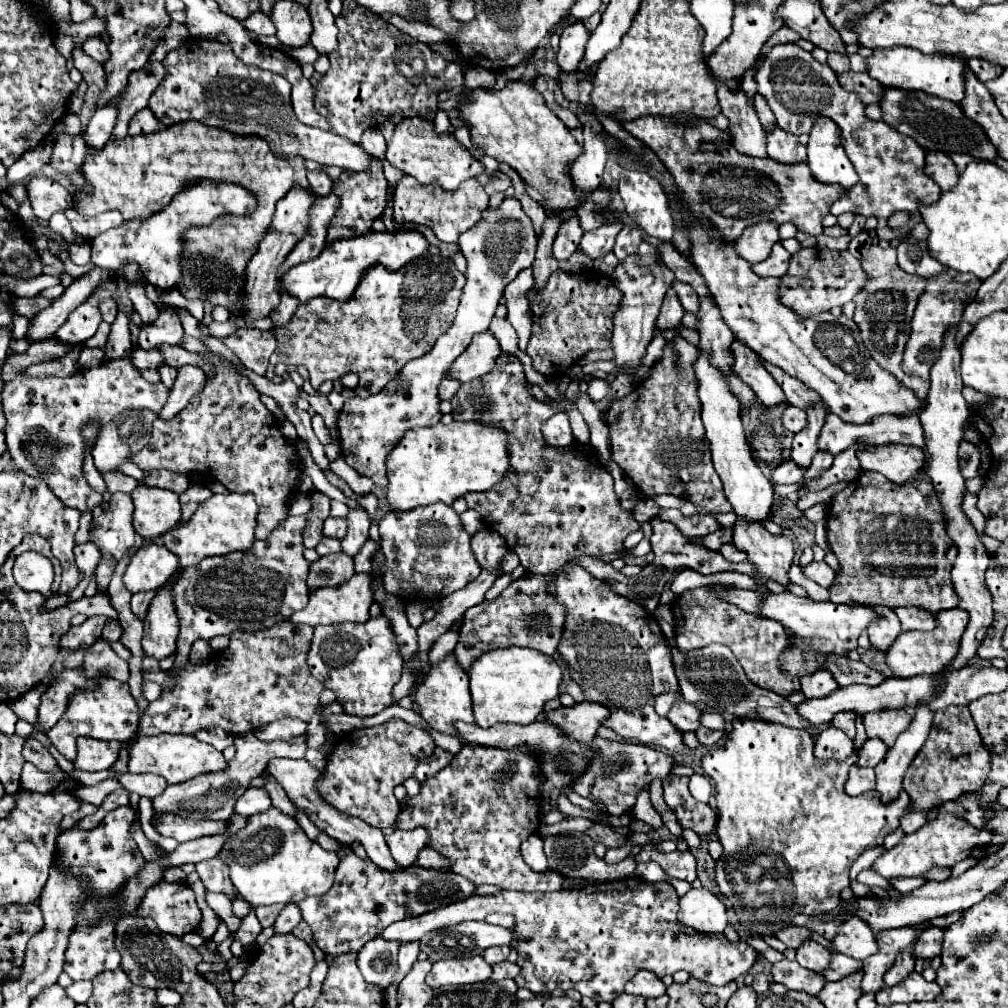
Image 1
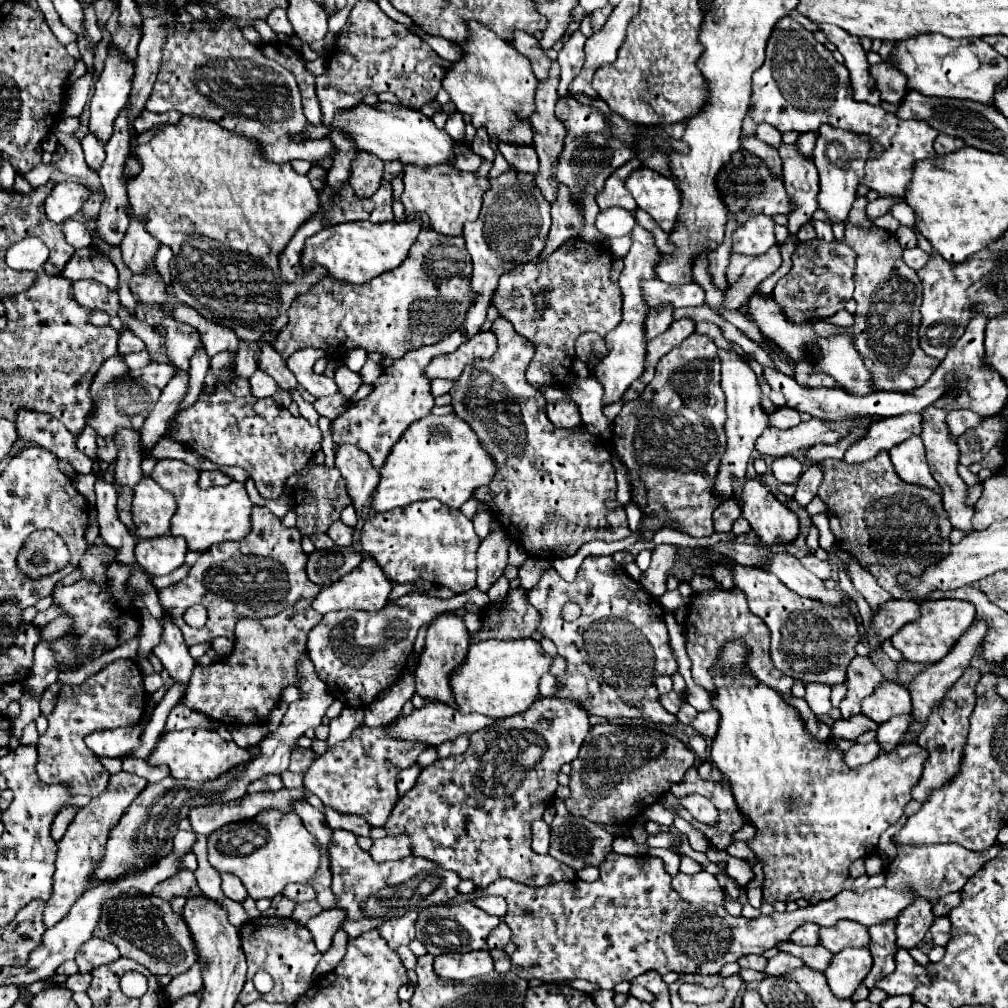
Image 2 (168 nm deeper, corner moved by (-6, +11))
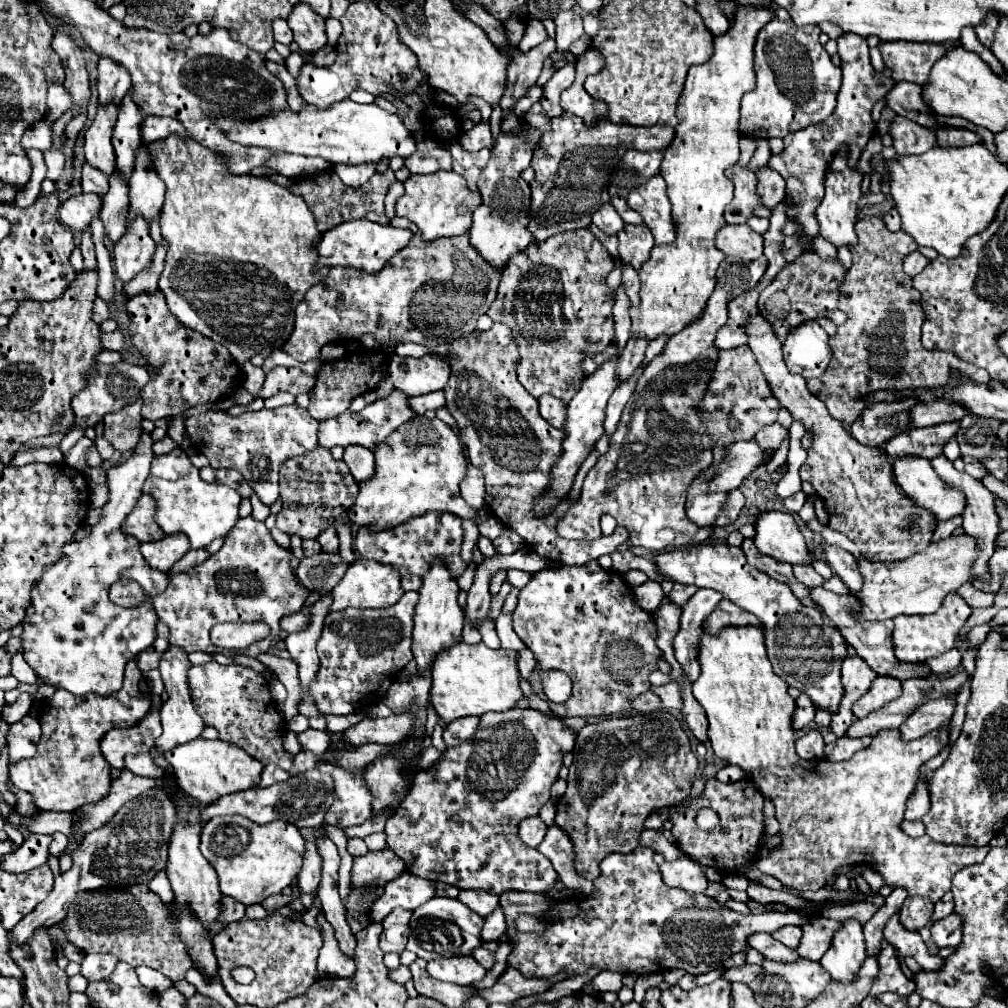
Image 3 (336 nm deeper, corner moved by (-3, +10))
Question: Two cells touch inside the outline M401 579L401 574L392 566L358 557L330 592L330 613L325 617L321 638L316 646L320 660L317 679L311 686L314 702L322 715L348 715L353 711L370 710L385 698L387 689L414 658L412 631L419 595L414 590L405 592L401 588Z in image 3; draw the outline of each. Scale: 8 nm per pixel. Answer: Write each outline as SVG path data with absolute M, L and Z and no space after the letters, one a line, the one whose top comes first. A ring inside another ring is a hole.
M358 557L348 566L341 582L330 592L332 604L330 612L339 612L347 608L380 609L392 607L406 593L401 588L402 576L392 566Z
M409 590L392 607L347 608L327 614L316 646L320 660L317 679L311 686L314 702L322 715L368 711L385 698L387 689L414 658L412 631L418 597L418 591Z

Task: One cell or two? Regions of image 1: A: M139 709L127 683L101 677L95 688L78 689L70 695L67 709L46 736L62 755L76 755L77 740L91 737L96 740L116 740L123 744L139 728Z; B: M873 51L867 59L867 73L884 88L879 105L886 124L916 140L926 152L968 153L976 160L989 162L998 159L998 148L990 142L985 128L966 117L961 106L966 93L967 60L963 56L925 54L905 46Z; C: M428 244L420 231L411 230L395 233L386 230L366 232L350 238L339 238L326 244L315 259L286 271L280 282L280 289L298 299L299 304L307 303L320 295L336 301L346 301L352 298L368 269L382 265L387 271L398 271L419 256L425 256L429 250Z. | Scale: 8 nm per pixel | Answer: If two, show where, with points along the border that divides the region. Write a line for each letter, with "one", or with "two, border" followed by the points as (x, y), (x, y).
A: one
B: two, border (884, 88), (893, 87), (909, 91), (918, 90), (933, 97), (947, 99), (960, 104)
C: one

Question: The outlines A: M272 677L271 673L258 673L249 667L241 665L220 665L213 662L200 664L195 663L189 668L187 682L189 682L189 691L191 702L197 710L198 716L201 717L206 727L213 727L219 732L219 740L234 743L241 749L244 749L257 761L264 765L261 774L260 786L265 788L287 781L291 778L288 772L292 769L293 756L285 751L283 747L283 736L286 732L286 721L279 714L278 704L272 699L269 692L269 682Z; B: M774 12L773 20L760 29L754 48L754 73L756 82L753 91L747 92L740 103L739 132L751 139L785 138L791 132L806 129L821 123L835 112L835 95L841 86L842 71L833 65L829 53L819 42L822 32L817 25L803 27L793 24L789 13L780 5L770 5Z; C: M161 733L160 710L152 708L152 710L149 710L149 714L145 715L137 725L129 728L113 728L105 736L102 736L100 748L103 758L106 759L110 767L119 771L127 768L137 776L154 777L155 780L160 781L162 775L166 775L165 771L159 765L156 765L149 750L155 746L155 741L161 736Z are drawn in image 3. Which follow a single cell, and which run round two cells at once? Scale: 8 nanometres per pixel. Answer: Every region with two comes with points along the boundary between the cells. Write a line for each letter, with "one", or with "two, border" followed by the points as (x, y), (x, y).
A: two, border (264, 766), (274, 763), (288, 771)
B: one
C: two, border (148, 752), (128, 753), (124, 757), (126, 767)

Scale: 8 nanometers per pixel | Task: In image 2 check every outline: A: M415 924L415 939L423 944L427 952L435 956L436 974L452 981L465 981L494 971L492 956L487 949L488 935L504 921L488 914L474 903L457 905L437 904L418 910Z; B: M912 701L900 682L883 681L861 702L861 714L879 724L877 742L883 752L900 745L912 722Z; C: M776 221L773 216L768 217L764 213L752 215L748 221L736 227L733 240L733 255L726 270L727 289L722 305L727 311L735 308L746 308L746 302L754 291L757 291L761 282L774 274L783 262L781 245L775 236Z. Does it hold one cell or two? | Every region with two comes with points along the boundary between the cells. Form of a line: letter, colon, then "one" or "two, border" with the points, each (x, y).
A: two, border (486, 949), (445, 952), (435, 957)
B: two, border (910, 714), (895, 715), (879, 725)
C: two, border (778, 244), (775, 243), (760, 255), (733, 253)

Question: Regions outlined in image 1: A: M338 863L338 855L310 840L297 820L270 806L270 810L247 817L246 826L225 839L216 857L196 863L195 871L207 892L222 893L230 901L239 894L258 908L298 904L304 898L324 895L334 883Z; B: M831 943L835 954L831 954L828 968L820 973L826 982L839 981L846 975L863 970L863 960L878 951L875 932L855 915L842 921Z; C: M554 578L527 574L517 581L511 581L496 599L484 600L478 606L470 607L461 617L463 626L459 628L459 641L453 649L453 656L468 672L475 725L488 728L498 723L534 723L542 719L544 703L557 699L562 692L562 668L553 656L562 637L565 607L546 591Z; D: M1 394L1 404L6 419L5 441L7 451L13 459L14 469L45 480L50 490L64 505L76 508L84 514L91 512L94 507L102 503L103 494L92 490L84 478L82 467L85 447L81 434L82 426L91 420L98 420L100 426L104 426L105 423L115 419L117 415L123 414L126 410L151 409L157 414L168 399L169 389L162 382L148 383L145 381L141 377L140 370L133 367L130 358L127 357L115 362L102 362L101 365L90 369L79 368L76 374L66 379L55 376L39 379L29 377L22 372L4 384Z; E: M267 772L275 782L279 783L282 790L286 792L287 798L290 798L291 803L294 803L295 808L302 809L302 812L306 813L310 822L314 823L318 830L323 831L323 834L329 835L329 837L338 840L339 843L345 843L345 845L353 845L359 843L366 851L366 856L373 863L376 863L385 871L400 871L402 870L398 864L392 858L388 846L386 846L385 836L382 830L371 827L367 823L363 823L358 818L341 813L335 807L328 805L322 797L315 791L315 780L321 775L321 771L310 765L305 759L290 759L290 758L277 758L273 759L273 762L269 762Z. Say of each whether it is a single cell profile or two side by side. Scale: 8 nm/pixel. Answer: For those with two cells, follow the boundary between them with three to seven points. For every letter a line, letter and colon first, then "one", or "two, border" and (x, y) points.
A: two, border (216, 856), (226, 867), (229, 879), (237, 893)
B: two, border (835, 953), (846, 954), (852, 958), (862, 960)
C: two, border (552, 656), (524, 646), (493, 648), (485, 650), (466, 669)
D: one
E: one

